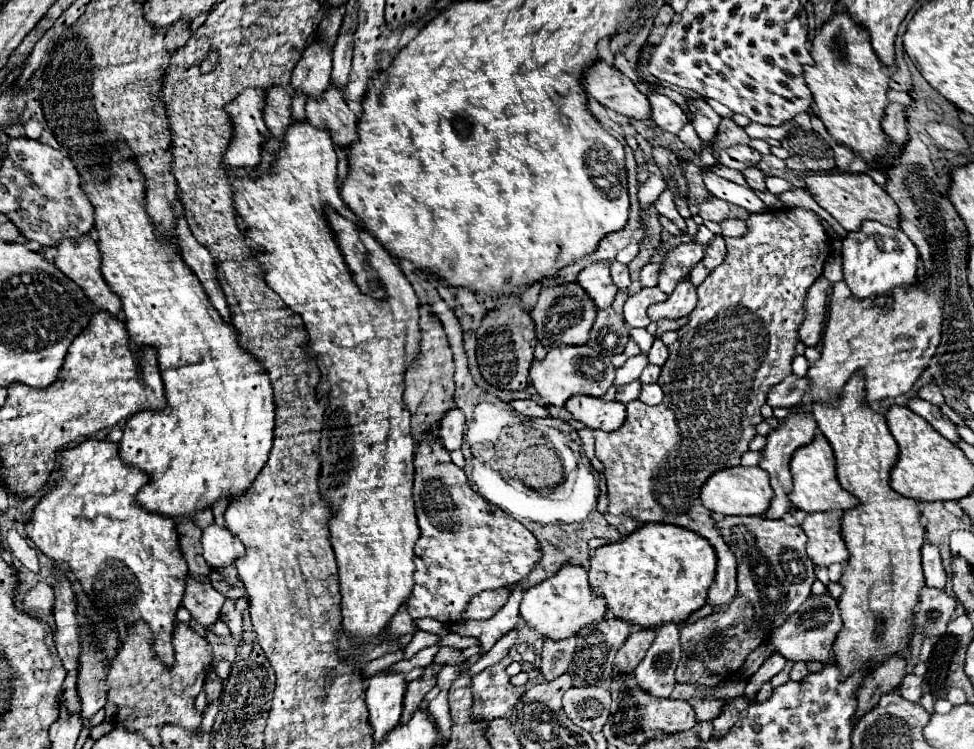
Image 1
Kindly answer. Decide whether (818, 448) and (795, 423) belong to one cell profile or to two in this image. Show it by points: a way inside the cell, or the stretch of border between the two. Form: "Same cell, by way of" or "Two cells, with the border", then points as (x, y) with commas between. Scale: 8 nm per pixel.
Two cells, with the border (791, 504), (789, 493), (793, 488), (793, 478), (790, 472), (792, 456), (798, 448), (809, 444), (814, 439), (815, 433), (818, 430)

